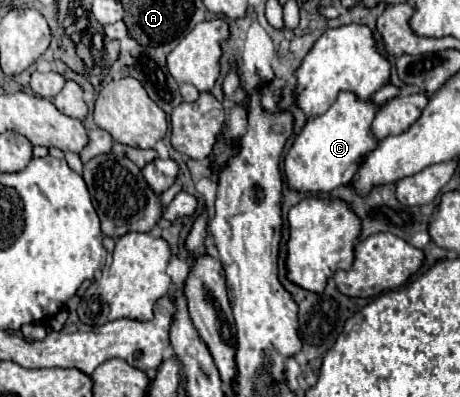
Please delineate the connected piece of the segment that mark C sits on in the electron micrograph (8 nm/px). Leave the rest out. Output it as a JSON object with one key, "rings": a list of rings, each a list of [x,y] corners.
{"rings":[[[340,92],[340,96],[322,116],[310,118],[284,158],[284,176],[288,188],[302,194],[328,194],[338,186],[350,184],[362,156],[368,156],[368,152],[376,148],[376,140],[370,132],[376,110],[376,104],[368,100],[356,100],[352,92]]]}

